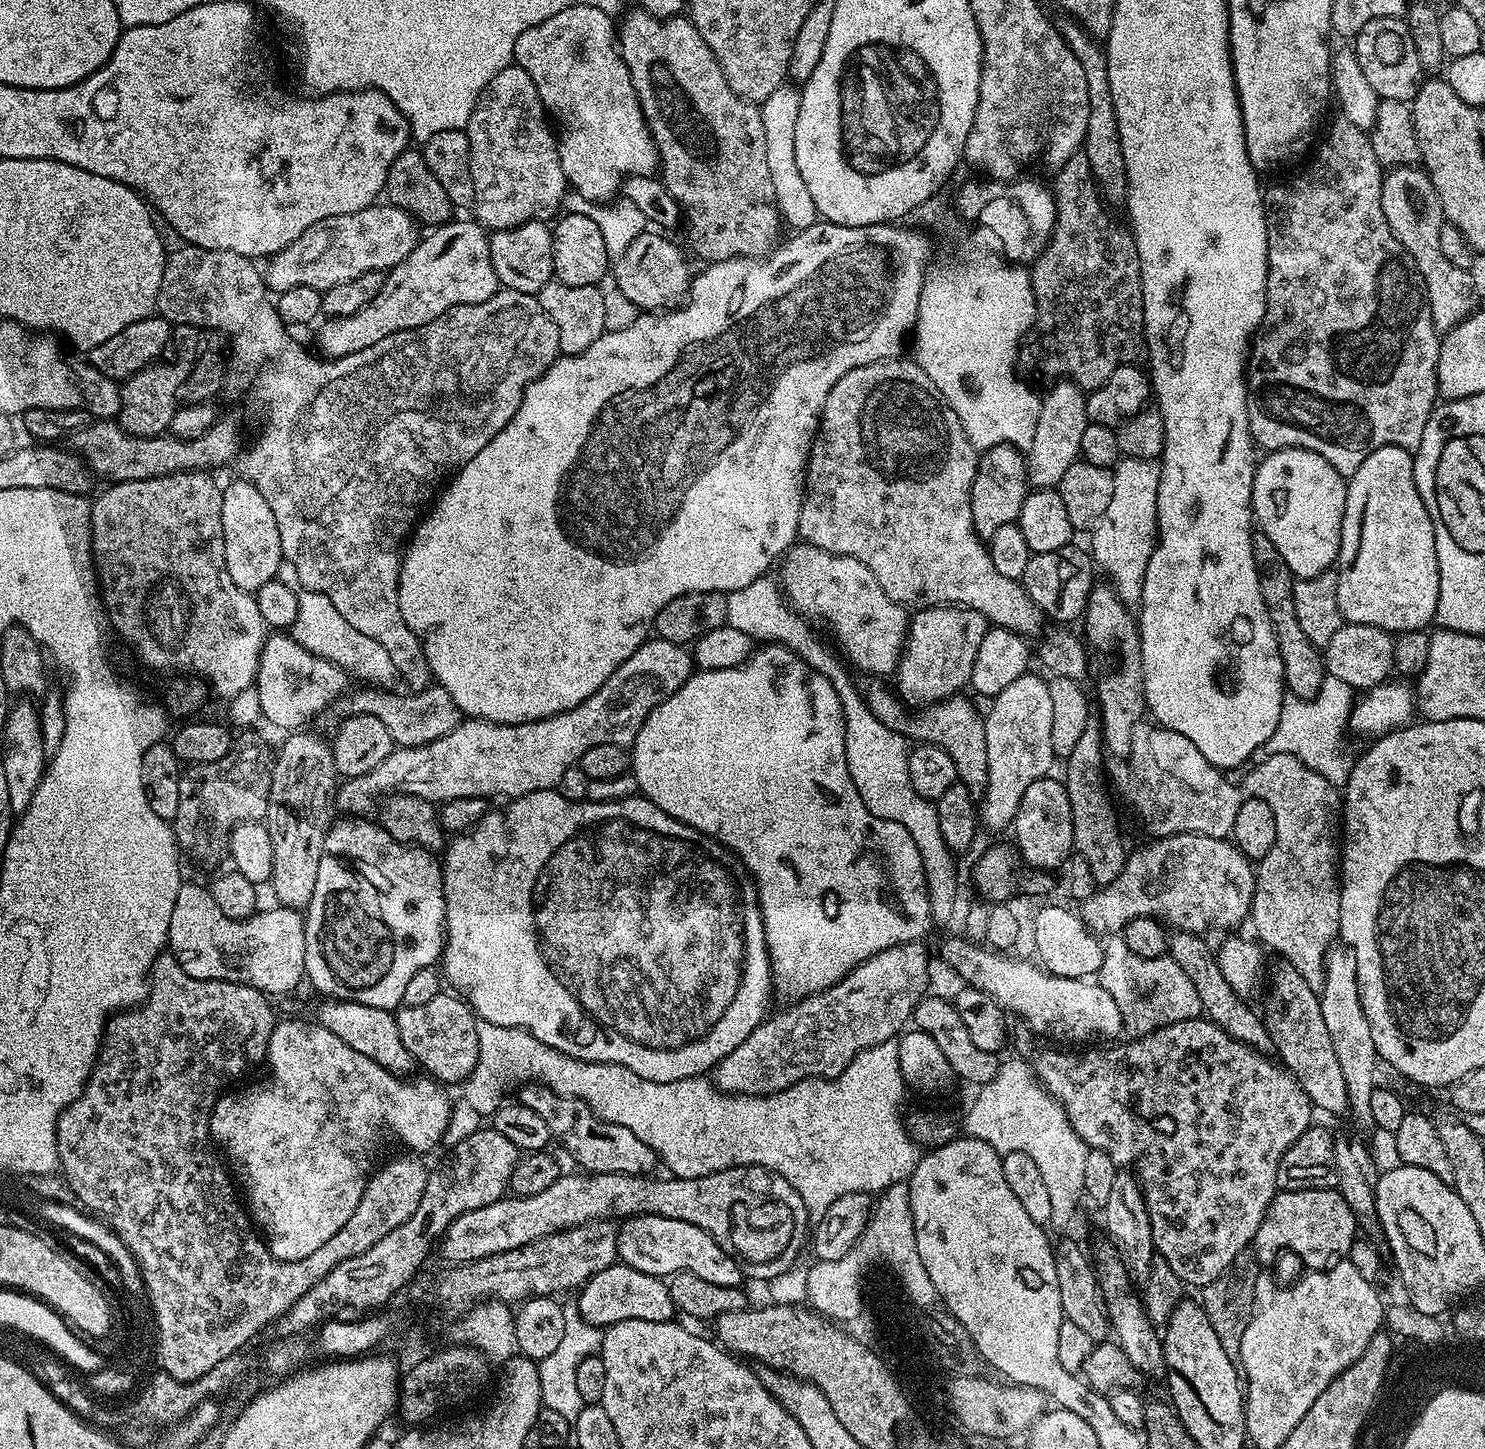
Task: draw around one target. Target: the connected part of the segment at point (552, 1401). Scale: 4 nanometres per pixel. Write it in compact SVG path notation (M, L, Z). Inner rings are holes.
M575 1298L565 1299L562 1302L563 1318L565 1319L565 1333L562 1334L558 1350L554 1350L549 1357L540 1360L537 1363L539 1370L539 1392L541 1405L550 1410L557 1411L573 1424L577 1422L578 1415L581 1414L585 1406L584 1399L577 1393L577 1387L574 1383L574 1374L577 1372L579 1362L582 1359L595 1355L601 1346L603 1340L603 1329L595 1324L588 1323L582 1318L580 1303Z

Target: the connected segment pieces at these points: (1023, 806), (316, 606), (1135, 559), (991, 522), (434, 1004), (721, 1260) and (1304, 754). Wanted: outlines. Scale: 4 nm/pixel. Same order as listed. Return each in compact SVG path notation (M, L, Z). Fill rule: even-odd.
M1045 778L1038 782L1030 782L1026 794L1022 794L1022 802L1018 806L1018 814L1014 821L1020 856L1032 870L1059 869L1064 859L1074 852L1071 808L1067 790L1059 779L1058 781L1052 779Z
M301 591L297 598L297 618L290 627L290 635L300 643L310 654L320 656L322 659L329 660L330 663L336 664L349 677L357 676L360 680L369 680L367 682L372 686L388 686L393 679L397 679L398 673L394 662L390 659L390 654L379 642L374 642L374 638L366 638L326 598L317 592Z
M1124 456L1112 468L1114 494L1106 514L1091 529L1092 548L1090 555L1095 563L1113 576L1119 588L1121 600L1128 606L1136 606L1144 598L1144 575L1152 552L1158 543L1158 486L1160 464L1150 460L1139 460Z
M999 444L983 449L976 465L976 477L970 494L970 514L972 524L980 539L988 542L998 529L1007 524L1017 523L1020 519L1022 502L1028 496L1028 466L1026 456L1013 444Z
M441 994L425 1005L401 1007L395 1018L398 1038L413 1061L419 1067L421 1064L431 1079L459 1085L468 1079L478 1062L478 1017L459 995L451 995Z
M633 1216L625 1219L618 1231L619 1259L634 1270L661 1278L671 1278L675 1272L693 1272L698 1278L706 1278L706 1282L727 1288L741 1283L737 1257L718 1243L715 1236L690 1222L661 1216Z
M1336 674L1327 675L1318 694L1311 700L1285 695L1278 726L1266 745L1269 753L1290 754L1306 762L1310 770L1322 774L1322 778L1329 780L1338 789L1347 785L1353 766L1353 761L1350 758L1348 760L1344 753L1344 731L1348 732L1350 728L1354 695L1351 686L1344 680L1347 679Z

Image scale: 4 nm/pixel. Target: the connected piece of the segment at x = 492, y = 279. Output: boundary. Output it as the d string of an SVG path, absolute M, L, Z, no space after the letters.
M453 219L451 222L441 224L435 229L433 236L428 236L417 243L416 248L401 264L396 264L384 277L382 290L362 310L349 316L334 316L325 319L320 333L316 336L316 344L320 352L329 361L340 360L344 356L354 354L358 350L366 350L366 346L374 346L374 342L382 342L395 332L410 330L438 318L446 310L459 304L477 304L486 302L498 290L498 281L494 274L494 266L490 262L489 233L475 219Z

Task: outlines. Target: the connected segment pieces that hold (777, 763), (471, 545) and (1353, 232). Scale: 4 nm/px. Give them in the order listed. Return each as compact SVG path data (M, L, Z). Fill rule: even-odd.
M775 642L769 643L767 646L761 647L761 650L753 651L744 663L739 664L736 668L723 668L722 670L714 670L706 672L697 671L688 677L685 682L670 698L666 698L666 702L662 702L652 711L642 722L642 730L638 730L636 740L630 746L630 772L636 778L637 789L652 803L657 804L666 814L670 814L676 820L681 820L683 824L689 824L692 828L697 828L704 835L712 837L713 840L719 842L729 853L737 852L740 860L756 875L756 892L760 895L760 905L758 911L760 919L764 921L764 943L769 960L772 962L772 974L774 984L777 989L780 988L786 995L791 998L803 998L813 996L816 992L825 992L827 988L833 988L842 977L849 976L858 965L866 962L874 954L878 954L882 950L886 950L895 944L905 944L911 940L918 940L927 937L927 932L934 925L934 917L932 915L932 904L928 901L928 883L924 877L924 867L922 866L922 854L918 854L918 846L914 842L914 838L910 838L910 830L906 830L904 826L898 826L898 822L893 820L883 820L877 816L872 816L870 810L866 810L866 802L862 802L862 798L858 794L858 790L854 786L854 778L850 778L850 766L846 762L846 726L844 725L844 707L831 680L825 678L821 672L816 672L810 666L806 666L806 662L802 662L802 658L798 658L789 648ZM836 896L836 913L832 913L828 909L828 903Z
M817 222L792 234L792 237L783 244L784 241L763 258L735 256L729 260L709 263L705 267L708 268L705 272L700 272L697 276L695 273L691 277L686 299L679 306L661 311L659 314L637 315L632 323L622 329L605 330L585 352L580 352L576 356L561 355L526 389L514 418L510 418L507 426L447 481L446 487L435 497L430 511L417 523L400 561L398 606L402 610L406 626L420 640L420 649L423 650L426 662L430 666L433 681L444 688L446 694L450 694L450 698L454 698L454 702L465 717L483 720L490 724L529 724L577 708L602 686L602 682L606 682L606 678L610 678L610 674L614 674L614 670L618 670L618 666L622 666L622 662L626 662L626 658L630 658L630 654L634 654L634 650L644 645L653 631L656 616L662 610L662 606L666 606L682 594L691 592L727 594L742 586L750 586L750 582L761 579L767 573L764 571L777 559L776 564L797 539L800 507L806 491L806 454L812 451L814 429L819 425L826 398L830 390L834 390L834 382L838 382L842 374L858 366L866 366L875 360L880 360L880 252L884 252L884 248L924 248L924 244L920 244L916 236L904 236L904 226L897 226L892 222L858 227Z
M1341 119L1339 123L1329 130L1328 137L1321 142L1320 149L1316 152L1316 157L1293 180L1267 189L1266 200L1270 205L1270 211L1267 213L1268 281L1264 295L1266 301L1264 320L1267 324L1276 326L1268 326L1266 332L1258 332L1251 341L1246 365L1246 383L1248 421L1252 439L1261 449L1262 447L1264 450L1305 448L1326 458L1326 462L1330 462L1330 466L1334 466L1334 470L1338 470L1341 476L1350 478L1358 470L1358 466L1362 466L1362 462L1366 462L1366 458L1374 454L1374 450L1387 444L1397 444L1407 452L1415 453L1416 447L1422 442L1422 430L1426 430L1426 422L1438 403L1438 389L1435 355L1412 356L1419 350L1420 344L1416 340L1408 340L1408 331L1416 324L1415 318L1412 317L1412 304L1408 301L1412 296L1412 280L1408 277L1403 262L1400 261L1401 253L1398 251L1397 238L1382 210L1385 169L1374 154L1369 133L1346 119Z

